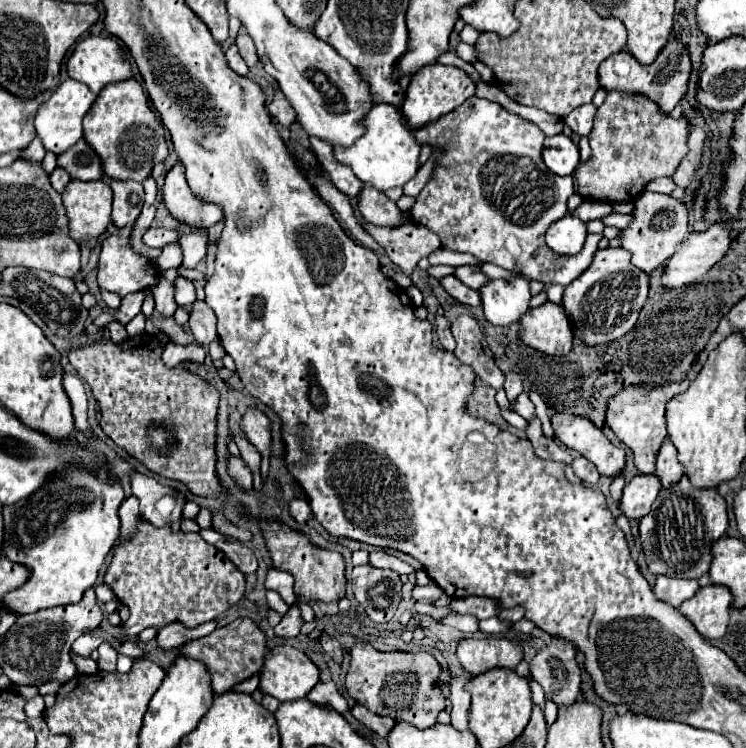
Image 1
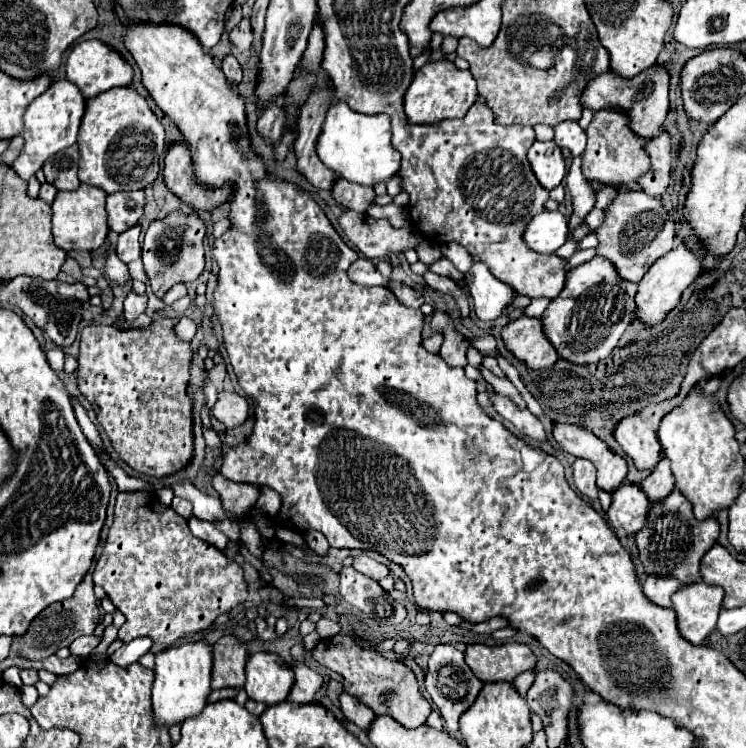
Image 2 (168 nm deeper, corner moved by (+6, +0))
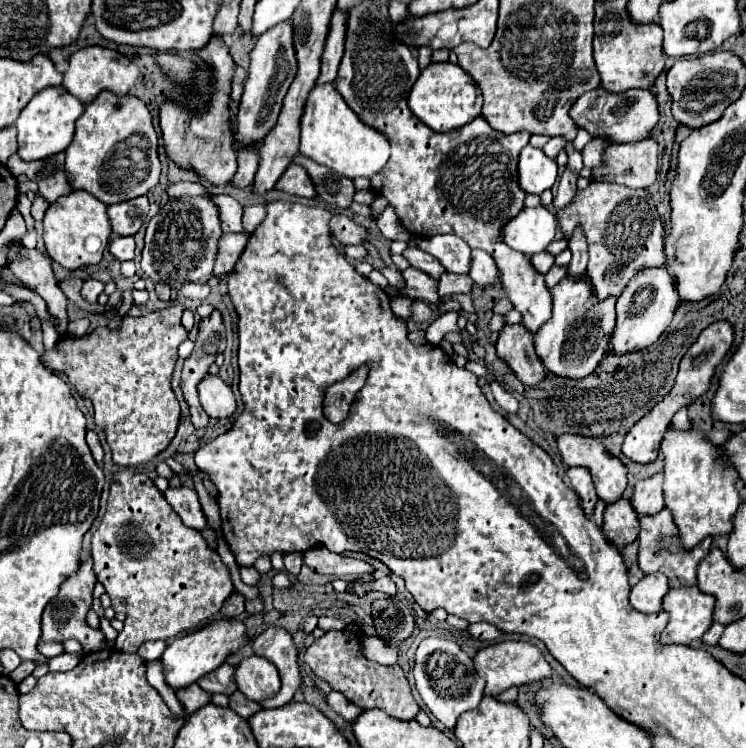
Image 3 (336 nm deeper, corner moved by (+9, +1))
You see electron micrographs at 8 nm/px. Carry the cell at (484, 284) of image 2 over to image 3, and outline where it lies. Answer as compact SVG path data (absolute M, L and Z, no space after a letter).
M472 250L472 268L470 268L470 278L474 284L488 288L492 282L498 280L498 268L494 258L484 252L484 250Z

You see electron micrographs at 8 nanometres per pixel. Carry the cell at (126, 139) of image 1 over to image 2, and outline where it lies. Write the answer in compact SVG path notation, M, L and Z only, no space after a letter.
M115 87L87 99L79 129L79 179L101 187L107 193L143 189L159 173L159 159L165 153L165 131L147 101L133 87Z

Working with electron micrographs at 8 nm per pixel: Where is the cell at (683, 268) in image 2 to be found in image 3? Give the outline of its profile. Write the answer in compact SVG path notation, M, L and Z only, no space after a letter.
M660 266L658 270L642 270L642 274L636 274L616 300L616 326L608 344L608 352L622 356L644 350L658 342L662 332L670 326L678 304L680 298L674 290L670 274L666 274L666 268Z

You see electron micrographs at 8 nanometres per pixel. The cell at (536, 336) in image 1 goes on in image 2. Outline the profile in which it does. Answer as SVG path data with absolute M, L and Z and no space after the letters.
M519 317L501 329L505 347L531 369L551 367L559 355L545 337L541 317Z

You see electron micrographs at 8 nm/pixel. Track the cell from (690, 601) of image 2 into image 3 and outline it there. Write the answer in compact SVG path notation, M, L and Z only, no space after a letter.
M698 586L690 588L678 588L678 590L668 590L662 610L670 614L668 626L662 632L660 642L662 644L690 644L692 640L700 640L702 634L712 626L712 610L714 610L714 598L706 596L698 590Z

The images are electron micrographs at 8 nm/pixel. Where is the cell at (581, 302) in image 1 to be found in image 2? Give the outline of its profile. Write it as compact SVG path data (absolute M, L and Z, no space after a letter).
M595 255L591 261L569 271L565 291L561 291L561 295L553 299L545 309L545 335L553 343L557 353L571 363L589 365L603 361L617 347L617 341L633 319L635 293L635 283L621 279L609 259Z

